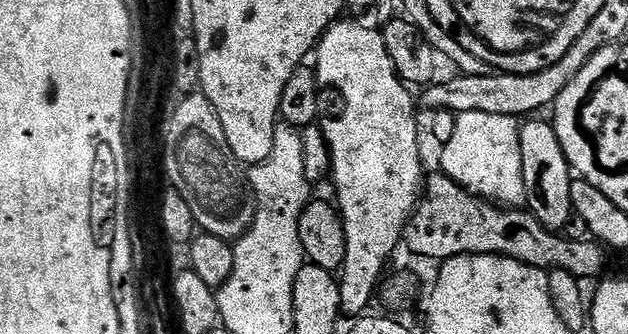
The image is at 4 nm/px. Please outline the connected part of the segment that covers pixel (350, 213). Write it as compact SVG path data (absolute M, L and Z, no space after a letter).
M337 21L328 28L327 33L321 37L319 44L314 52L314 70L316 72L316 79L319 81L321 88L328 89L333 87L338 94L344 98L344 108L341 109L340 115L336 115L333 119L325 118L322 123L325 139L329 145L329 153L332 155L332 169L330 174L330 183L336 186L335 202L338 204L340 216L344 218L344 232L346 233L346 257L344 258L344 265L342 274L339 276L338 282L340 284L340 309L345 316L360 317L365 314L364 311L368 307L368 302L372 299L372 294L381 286L380 274L384 271L384 266L388 263L388 258L396 251L396 246L401 246L404 237L404 228L408 225L408 220L412 217L412 212L416 209L416 204L419 203L421 194L426 182L426 168L423 161L419 157L419 131L421 124L416 123L416 109L418 110L417 100L412 100L412 95L409 88L406 86L403 79L396 73L396 66L390 57L390 53L386 49L386 41L383 34L374 28L367 28L355 21Z

